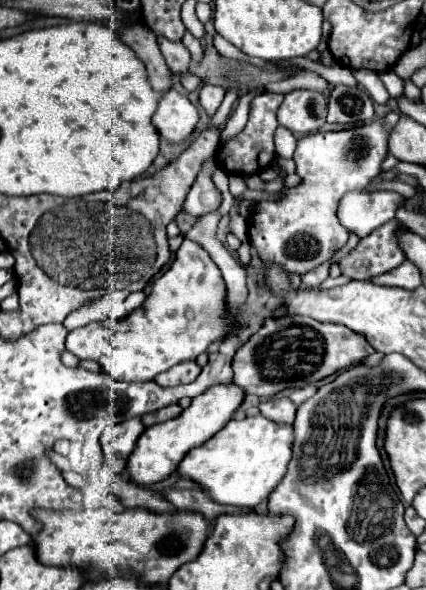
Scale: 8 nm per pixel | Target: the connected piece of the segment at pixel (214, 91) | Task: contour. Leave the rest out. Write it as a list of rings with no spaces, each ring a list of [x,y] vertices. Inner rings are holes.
[[[204,84],[200,88],[200,104],[204,106],[204,110],[214,116],[214,112],[218,110],[220,102],[224,100],[224,94],[226,90],[222,86],[212,86],[212,84]]]

